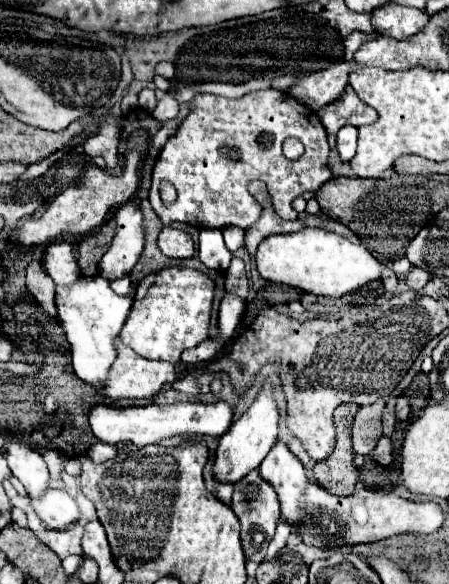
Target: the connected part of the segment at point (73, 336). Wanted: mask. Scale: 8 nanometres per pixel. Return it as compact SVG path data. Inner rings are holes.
M104 276L94 278L80 278L76 284L68 288L56 288L56 306L58 306L58 320L66 330L66 338L70 342L72 352L72 366L80 380L100 388L106 380L108 368L116 358L114 336L124 326L128 312L132 308L132 294L120 296L112 290L112 280Z

